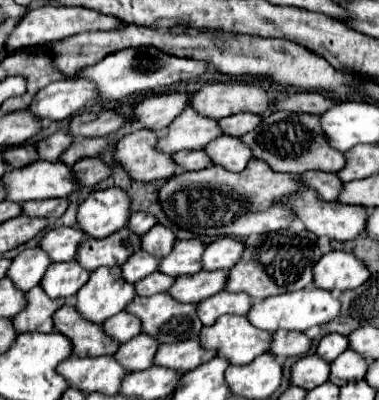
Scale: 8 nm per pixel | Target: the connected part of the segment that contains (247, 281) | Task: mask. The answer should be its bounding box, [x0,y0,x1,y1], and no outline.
[226,229,322,301]

